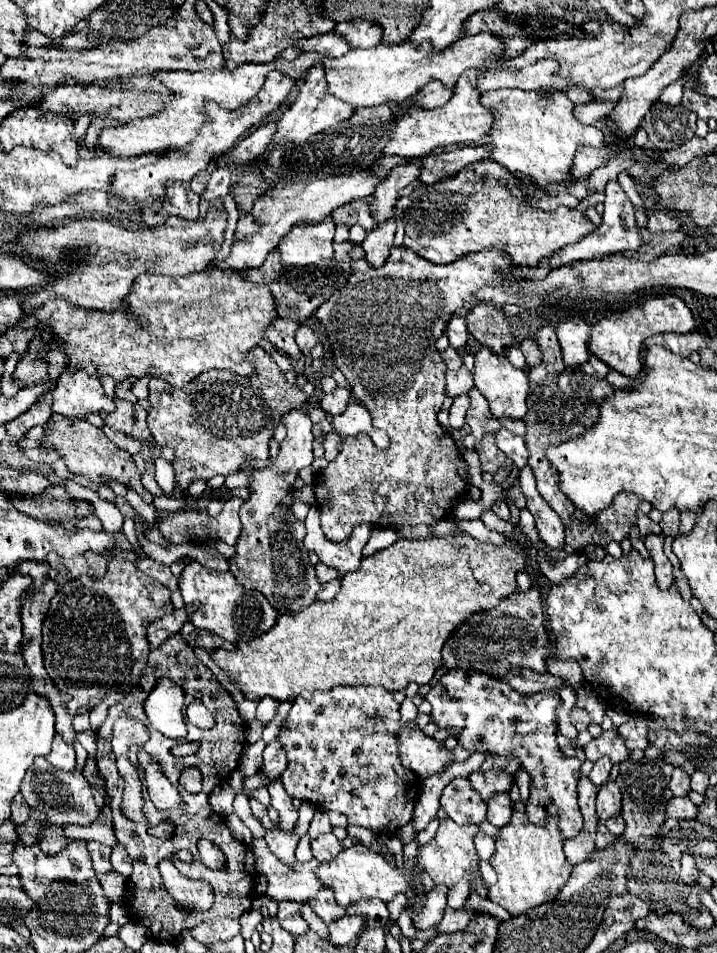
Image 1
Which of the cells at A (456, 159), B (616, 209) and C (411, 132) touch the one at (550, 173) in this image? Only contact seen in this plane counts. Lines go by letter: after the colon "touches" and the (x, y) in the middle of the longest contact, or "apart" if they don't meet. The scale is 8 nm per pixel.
A: touches (490, 150)
B: apart
C: touches (493, 115)

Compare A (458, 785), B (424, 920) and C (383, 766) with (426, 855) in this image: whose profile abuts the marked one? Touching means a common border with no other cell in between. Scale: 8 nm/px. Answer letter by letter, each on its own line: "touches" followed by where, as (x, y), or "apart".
A: touches (464, 824)
B: touches (443, 884)
C: apart

